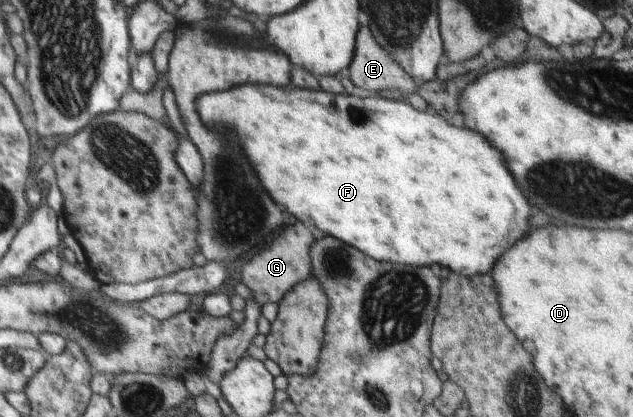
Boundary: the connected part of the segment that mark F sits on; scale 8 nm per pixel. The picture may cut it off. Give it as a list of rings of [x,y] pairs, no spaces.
[[[236,86],[236,90],[226,90],[224,94],[202,94],[195,106],[198,118],[202,124],[210,122],[214,124],[230,124],[234,128],[234,134],[248,158],[252,158],[252,166],[256,166],[256,174],[260,174],[260,182],[264,182],[264,190],[284,206],[294,218],[302,222],[312,222],[318,230],[332,234],[334,238],[340,238],[342,242],[348,242],[350,246],[356,246],[358,250],[364,250],[370,258],[376,258],[378,262],[398,262],[408,266],[428,266],[428,264],[440,264],[444,268],[450,268],[456,274],[474,276],[474,274],[486,274],[490,272],[494,260],[512,246],[526,230],[528,230],[528,212],[530,206],[516,188],[510,172],[504,168],[504,158],[498,150],[494,150],[480,134],[472,132],[466,127],[456,127],[448,124],[442,117],[428,109],[425,112],[415,110],[408,101],[396,100],[396,98],[382,98],[372,96],[358,98],[345,94],[326,94],[326,92],[312,92],[312,90],[280,90],[270,86]]]

